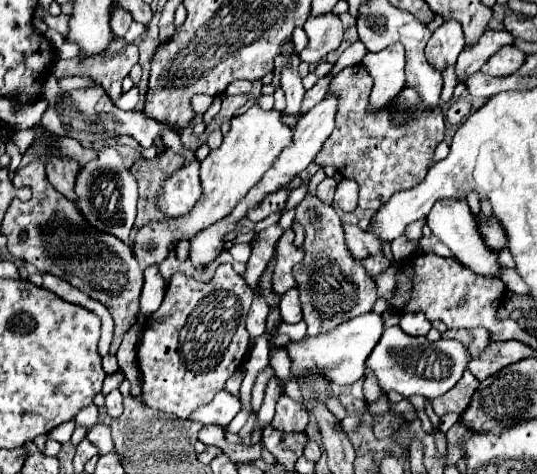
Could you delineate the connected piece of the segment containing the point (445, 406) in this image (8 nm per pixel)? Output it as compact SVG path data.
M466 369L462 379L458 381L456 387L452 387L448 393L444 393L442 397L436 397L432 399L432 407L434 407L434 413L436 415L444 415L444 413L458 413L462 415L474 395L474 391L478 389L478 379Z

